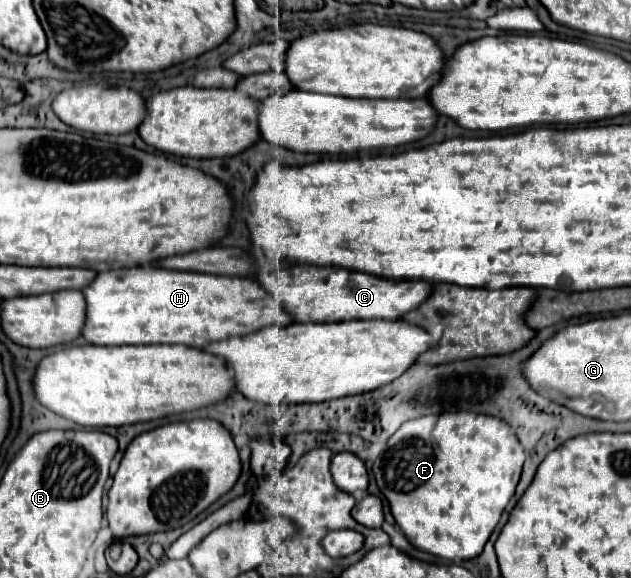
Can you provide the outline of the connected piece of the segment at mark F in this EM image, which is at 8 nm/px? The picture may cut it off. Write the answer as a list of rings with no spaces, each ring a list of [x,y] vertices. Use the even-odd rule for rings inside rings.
[[[454,411],[406,421],[388,439],[386,451],[376,457],[372,473],[380,491],[390,503],[396,525],[404,531],[414,547],[446,561],[466,561],[482,553],[490,533],[500,521],[504,507],[514,495],[522,465],[524,449],[512,425],[492,415]]]

